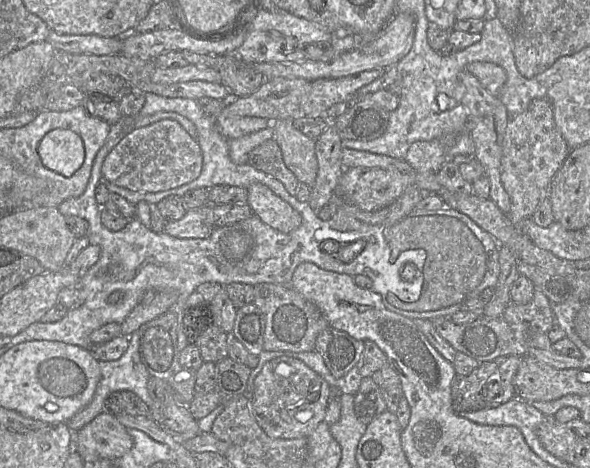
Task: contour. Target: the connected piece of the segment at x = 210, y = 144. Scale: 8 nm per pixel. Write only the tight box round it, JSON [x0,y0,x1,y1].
[100,93,293,205]

